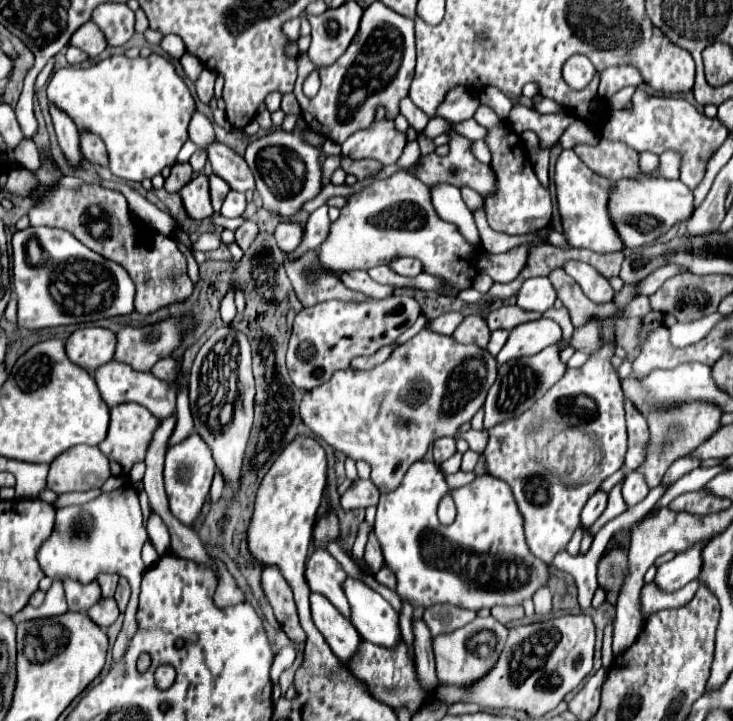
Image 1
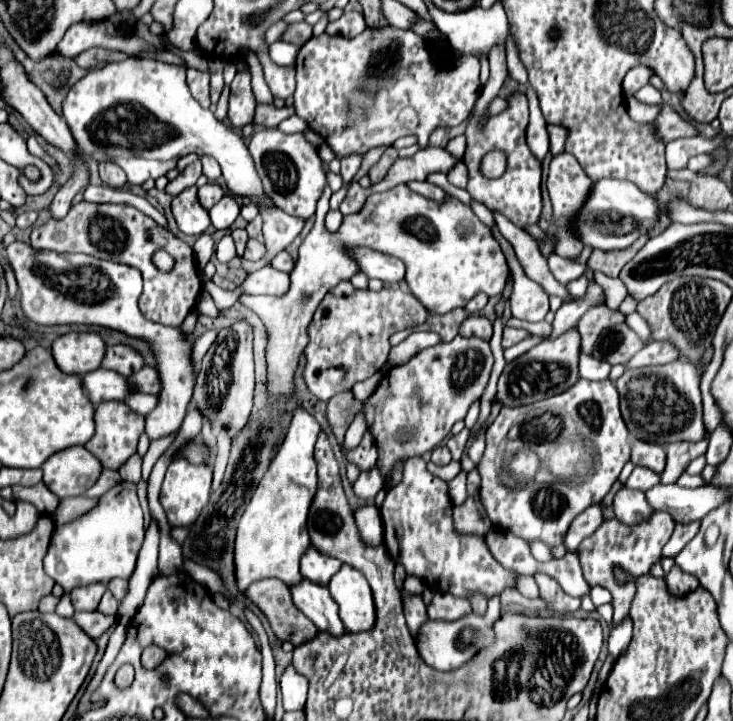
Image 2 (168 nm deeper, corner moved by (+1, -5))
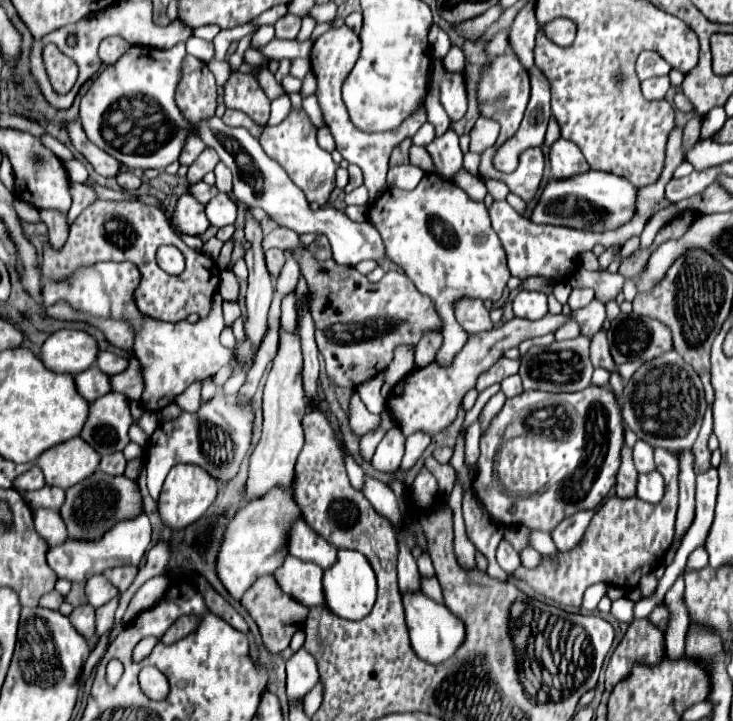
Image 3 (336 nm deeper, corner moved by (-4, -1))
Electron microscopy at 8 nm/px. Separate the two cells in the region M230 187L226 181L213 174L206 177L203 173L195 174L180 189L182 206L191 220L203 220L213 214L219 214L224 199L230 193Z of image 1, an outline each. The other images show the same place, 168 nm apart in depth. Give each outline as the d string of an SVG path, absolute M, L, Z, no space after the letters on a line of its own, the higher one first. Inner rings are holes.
M203 173L195 174L193 179L180 189L179 194L182 206L191 220L200 221L215 214L210 199L208 177Z
M216 174L210 175L208 181L212 208L214 208L215 214L217 215L220 212L224 199L226 199L231 189L229 185L226 184L226 181L222 180Z

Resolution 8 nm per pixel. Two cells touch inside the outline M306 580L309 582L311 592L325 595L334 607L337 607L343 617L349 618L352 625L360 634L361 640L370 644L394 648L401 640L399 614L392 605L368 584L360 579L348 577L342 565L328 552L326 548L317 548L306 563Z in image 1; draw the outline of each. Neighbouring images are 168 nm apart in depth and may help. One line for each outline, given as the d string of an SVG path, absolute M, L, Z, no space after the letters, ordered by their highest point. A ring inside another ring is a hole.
M317 548L310 555L306 563L305 575L311 592L325 595L343 617L349 618L350 606L342 591L342 583L348 575L326 548Z
M346 577L342 591L350 606L349 620L370 644L394 648L401 640L399 614L392 605L368 584Z

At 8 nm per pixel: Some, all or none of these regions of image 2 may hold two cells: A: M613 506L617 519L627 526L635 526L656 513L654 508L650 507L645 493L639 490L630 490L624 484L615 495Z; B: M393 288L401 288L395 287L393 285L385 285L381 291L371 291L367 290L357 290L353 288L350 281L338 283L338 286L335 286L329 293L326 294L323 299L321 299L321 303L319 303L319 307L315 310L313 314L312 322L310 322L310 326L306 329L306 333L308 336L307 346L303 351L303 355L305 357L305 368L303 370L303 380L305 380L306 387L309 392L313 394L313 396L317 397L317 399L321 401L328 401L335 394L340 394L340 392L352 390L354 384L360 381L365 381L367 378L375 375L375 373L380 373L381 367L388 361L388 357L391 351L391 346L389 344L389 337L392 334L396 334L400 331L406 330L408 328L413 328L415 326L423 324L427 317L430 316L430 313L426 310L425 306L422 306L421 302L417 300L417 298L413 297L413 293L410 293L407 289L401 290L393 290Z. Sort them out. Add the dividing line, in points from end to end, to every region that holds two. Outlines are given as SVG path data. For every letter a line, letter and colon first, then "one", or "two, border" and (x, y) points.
A: one
B: one

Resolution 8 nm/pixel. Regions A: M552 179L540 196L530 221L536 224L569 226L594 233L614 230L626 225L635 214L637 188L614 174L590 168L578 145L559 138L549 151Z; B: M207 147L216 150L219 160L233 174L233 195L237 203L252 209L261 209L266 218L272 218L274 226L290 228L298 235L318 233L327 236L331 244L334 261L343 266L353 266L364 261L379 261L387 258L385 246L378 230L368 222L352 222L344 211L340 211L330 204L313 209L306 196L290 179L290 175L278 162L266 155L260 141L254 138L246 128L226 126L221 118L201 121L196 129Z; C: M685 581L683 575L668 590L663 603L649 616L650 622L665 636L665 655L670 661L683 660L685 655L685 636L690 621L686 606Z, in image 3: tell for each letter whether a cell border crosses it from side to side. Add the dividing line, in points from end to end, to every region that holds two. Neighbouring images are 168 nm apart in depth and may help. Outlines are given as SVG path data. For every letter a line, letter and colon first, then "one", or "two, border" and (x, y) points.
A: two, border (590, 169), (570, 177), (552, 177)
B: one
C: two, border (663, 603), (669, 615), (667, 626), (663, 633)

